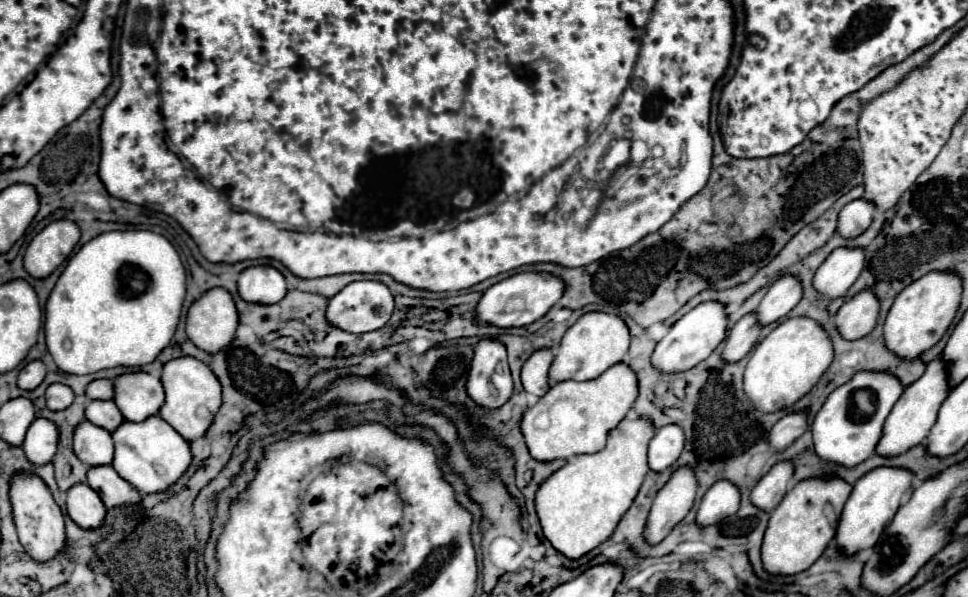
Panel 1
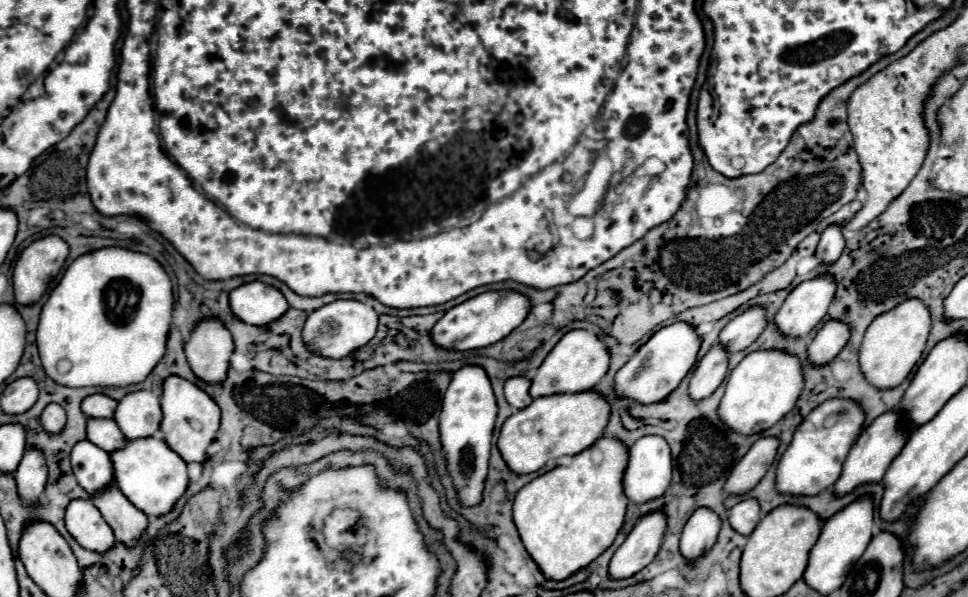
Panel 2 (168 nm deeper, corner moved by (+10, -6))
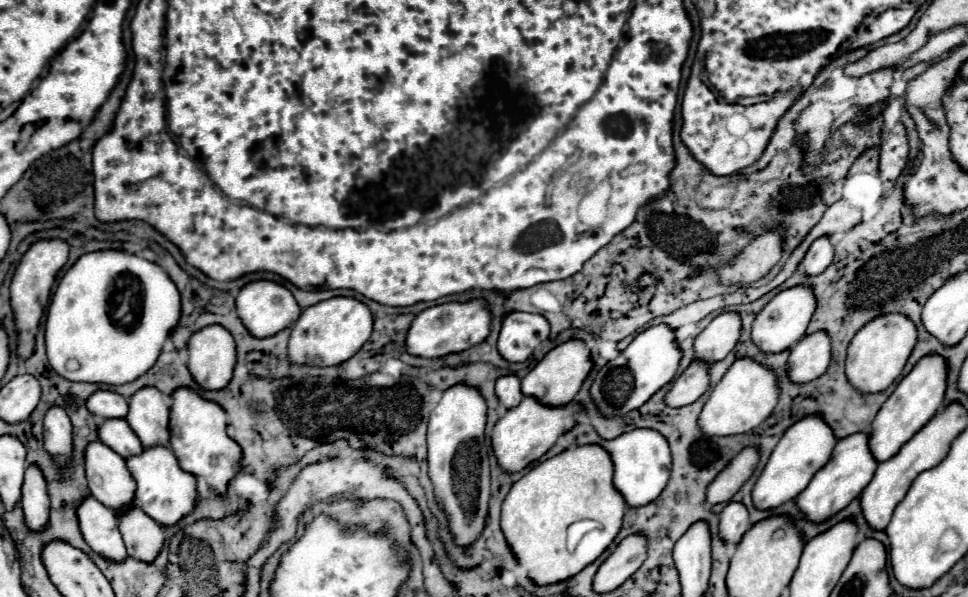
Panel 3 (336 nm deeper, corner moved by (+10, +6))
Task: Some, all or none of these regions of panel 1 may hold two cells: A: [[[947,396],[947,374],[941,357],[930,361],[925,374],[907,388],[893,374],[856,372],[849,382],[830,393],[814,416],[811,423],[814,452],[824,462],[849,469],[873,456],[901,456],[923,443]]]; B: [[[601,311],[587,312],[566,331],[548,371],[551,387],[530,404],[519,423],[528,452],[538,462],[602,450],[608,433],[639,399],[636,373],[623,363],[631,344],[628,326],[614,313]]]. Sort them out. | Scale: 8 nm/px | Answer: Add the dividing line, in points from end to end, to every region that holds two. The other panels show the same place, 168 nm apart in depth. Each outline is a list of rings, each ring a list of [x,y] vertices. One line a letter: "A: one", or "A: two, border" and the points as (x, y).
A: two, border (904, 388), (882, 422), (881, 433), (873, 450), (875, 455)
B: two, border (622, 363), (619, 361), (614, 363), (592, 379), (566, 379), (552, 384)

